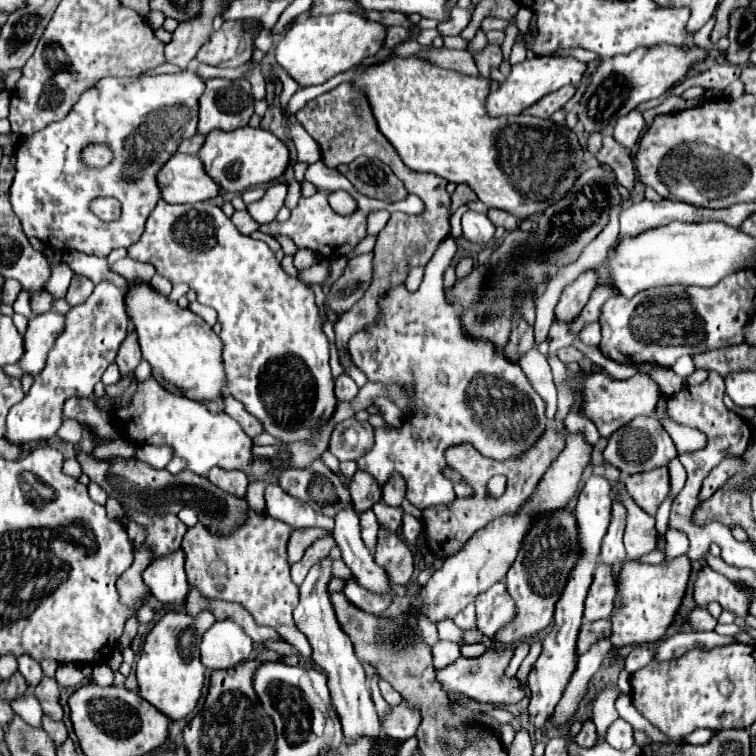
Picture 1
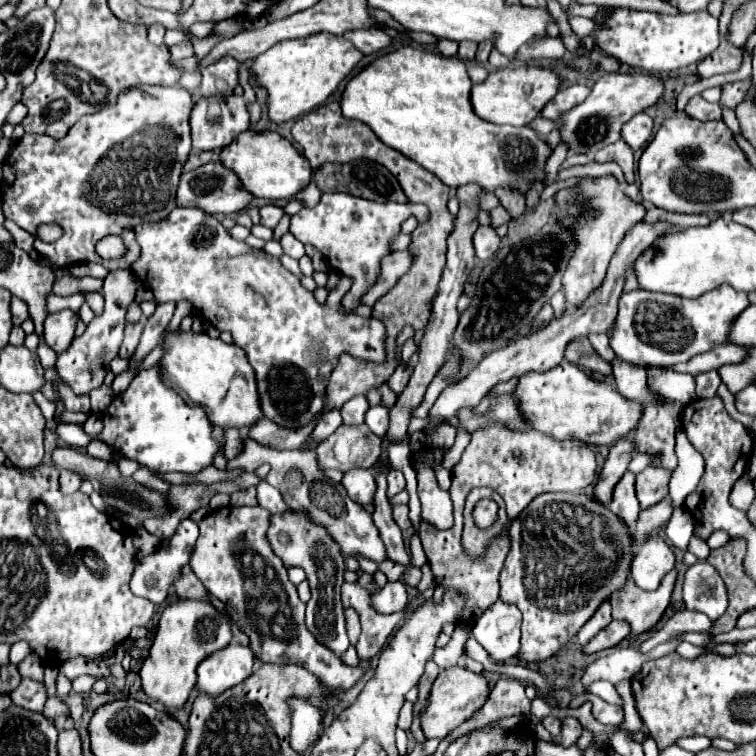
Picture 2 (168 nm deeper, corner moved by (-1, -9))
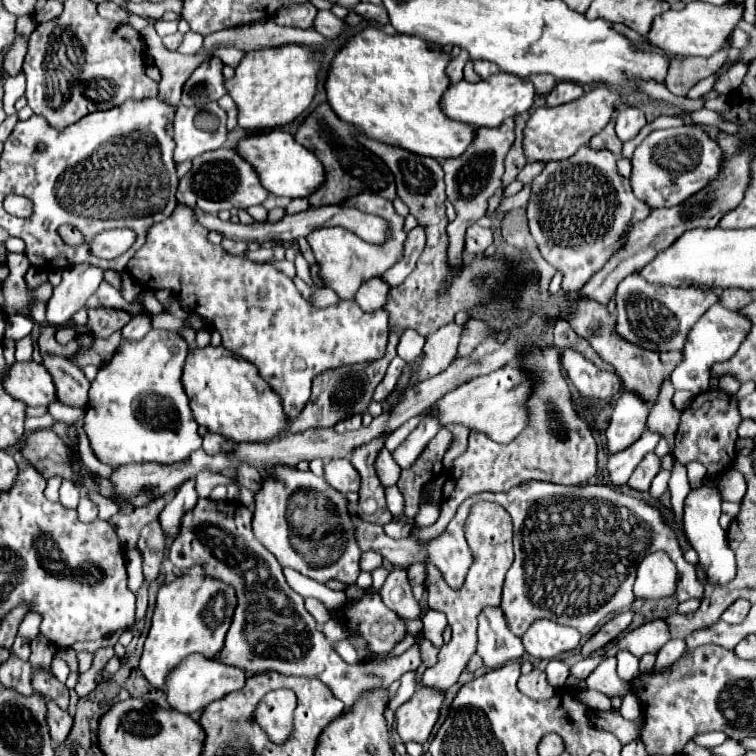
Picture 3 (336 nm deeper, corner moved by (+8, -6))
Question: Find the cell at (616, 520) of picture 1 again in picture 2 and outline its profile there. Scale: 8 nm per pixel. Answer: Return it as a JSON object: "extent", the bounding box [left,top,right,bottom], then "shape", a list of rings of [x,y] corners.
{"extent":[610,473,640,527],"shape":[[[626,473],[618,485],[614,487],[614,499],[610,503],[610,511],[618,515],[626,527],[634,527],[640,515],[640,505],[634,493],[634,475]]]}

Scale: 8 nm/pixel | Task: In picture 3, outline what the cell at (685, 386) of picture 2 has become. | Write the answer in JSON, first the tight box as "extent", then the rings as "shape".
{"extent":[671,304,751,394],"shape":[[[719,304],[711,306],[699,318],[699,322],[693,326],[693,330],[687,334],[687,342],[683,348],[683,360],[671,372],[671,382],[673,382],[675,390],[689,390],[695,394],[705,392],[709,388],[709,382],[711,382],[711,366],[717,362],[729,360],[739,350],[749,328],[751,328],[751,322],[745,316],[741,316],[739,312],[727,310]]]}

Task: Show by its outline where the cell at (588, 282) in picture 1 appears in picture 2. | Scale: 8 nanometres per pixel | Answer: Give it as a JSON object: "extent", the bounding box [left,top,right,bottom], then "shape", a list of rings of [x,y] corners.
{"extent":[554,177,646,309],"shape":[[[600,177],[594,183],[584,181],[580,189],[560,189],[556,193],[556,205],[558,213],[554,219],[574,231],[578,241],[578,249],[570,259],[562,279],[566,303],[572,303],[572,307],[578,309],[588,299],[588,295],[596,287],[600,287],[618,243],[632,225],[642,221],[642,217],[646,215],[646,207],[630,201],[622,193],[622,185],[614,177]]]}

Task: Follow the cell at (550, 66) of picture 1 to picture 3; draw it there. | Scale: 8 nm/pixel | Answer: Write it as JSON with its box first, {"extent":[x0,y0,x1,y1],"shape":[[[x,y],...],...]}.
{"extent":[441,72,535,128],"shape":[[[501,72],[501,74],[489,76],[487,80],[479,80],[477,84],[461,80],[453,86],[449,86],[447,92],[443,94],[441,108],[443,108],[443,114],[447,114],[451,120],[465,122],[471,126],[497,128],[505,118],[513,118],[517,114],[527,114],[531,110],[533,102],[535,102],[535,88],[531,82],[525,82],[519,76]]]}

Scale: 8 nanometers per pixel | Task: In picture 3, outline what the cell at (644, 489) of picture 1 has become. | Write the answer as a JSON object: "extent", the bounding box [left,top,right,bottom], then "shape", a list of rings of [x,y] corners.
{"extent":[629,452,661,490],"shape":[[[649,452],[641,462],[639,466],[633,470],[631,478],[629,478],[629,486],[635,488],[635,490],[649,490],[651,486],[651,480],[657,476],[657,472],[661,470],[661,460],[655,452]]]}

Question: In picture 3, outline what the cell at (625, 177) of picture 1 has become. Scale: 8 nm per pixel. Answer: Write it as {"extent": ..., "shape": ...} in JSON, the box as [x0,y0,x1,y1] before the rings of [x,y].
{"extent":[591,118,623,156],"shape":[[[613,118],[599,134],[595,134],[595,136],[591,138],[591,140],[593,140],[593,146],[591,146],[591,148],[607,148],[607,150],[611,150],[615,156],[619,156],[619,154],[621,154],[621,148],[623,148],[623,142],[617,138],[613,126],[615,126],[615,118]]]}

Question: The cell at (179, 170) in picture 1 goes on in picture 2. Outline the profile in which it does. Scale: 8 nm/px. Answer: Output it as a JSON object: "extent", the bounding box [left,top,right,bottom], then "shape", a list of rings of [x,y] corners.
{"extent":[176,163,252,213],"shape":[[[206,163],[198,169],[184,171],[180,175],[180,187],[176,191],[176,205],[178,207],[200,207],[208,213],[238,213],[240,209],[246,209],[252,201],[252,195],[246,193],[238,181],[238,177],[222,167],[220,163]]]}

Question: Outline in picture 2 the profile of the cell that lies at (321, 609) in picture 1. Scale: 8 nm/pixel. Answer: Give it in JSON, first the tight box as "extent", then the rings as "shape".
{"extent":[268,511,350,655],"shape":[[[288,511],[284,515],[272,515],[272,523],[268,529],[268,541],[274,553],[284,561],[284,565],[302,567],[306,571],[306,579],[310,583],[312,597],[306,603],[306,627],[312,631],[318,643],[324,643],[336,655],[342,655],[350,643],[344,627],[344,609],[340,603],[340,587],[344,583],[344,555],[340,547],[328,537],[328,533],[306,521],[304,515]]]}

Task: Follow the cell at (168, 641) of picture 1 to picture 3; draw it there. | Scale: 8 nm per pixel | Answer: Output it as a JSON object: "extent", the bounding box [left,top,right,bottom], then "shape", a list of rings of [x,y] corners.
{"extent":[141,564,237,688],"shape":[[[199,564],[189,568],[185,574],[177,576],[173,582],[163,584],[157,594],[151,630],[149,630],[145,650],[141,656],[141,672],[149,680],[149,684],[155,688],[163,688],[169,670],[173,670],[179,664],[179,660],[183,660],[187,654],[193,654],[193,652],[217,654],[223,648],[223,640],[229,630],[233,612],[235,612],[235,604],[237,604],[235,588],[231,590],[229,584],[223,584],[221,580],[215,580],[215,578],[203,574],[203,566],[199,566]]]}

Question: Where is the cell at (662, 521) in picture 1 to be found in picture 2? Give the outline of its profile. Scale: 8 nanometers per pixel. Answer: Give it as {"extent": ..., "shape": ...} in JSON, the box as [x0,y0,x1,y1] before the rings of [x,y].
{"extent":[670,427,704,507],"shape":[[[678,427],[676,431],[676,455],[678,455],[678,467],[674,469],[670,479],[670,499],[672,507],[682,507],[686,495],[696,489],[704,473],[704,459],[692,447],[692,443],[688,443],[682,427]]]}

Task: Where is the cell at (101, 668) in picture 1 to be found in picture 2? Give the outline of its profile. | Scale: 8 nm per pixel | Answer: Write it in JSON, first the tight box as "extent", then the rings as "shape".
{"extent":[72,675,98,693],"shape":[[[82,675],[82,677],[78,677],[78,679],[72,681],[72,687],[74,687],[76,693],[90,693],[96,681],[98,681],[98,679],[92,677],[92,675]]]}

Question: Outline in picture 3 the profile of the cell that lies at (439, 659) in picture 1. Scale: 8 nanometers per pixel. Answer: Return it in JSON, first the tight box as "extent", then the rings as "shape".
{"extent":[421,609,447,646],"shape":[[[428,609],[421,618],[424,628],[424,637],[429,638],[435,646],[443,646],[443,630],[447,627],[447,618],[443,612]]]}

